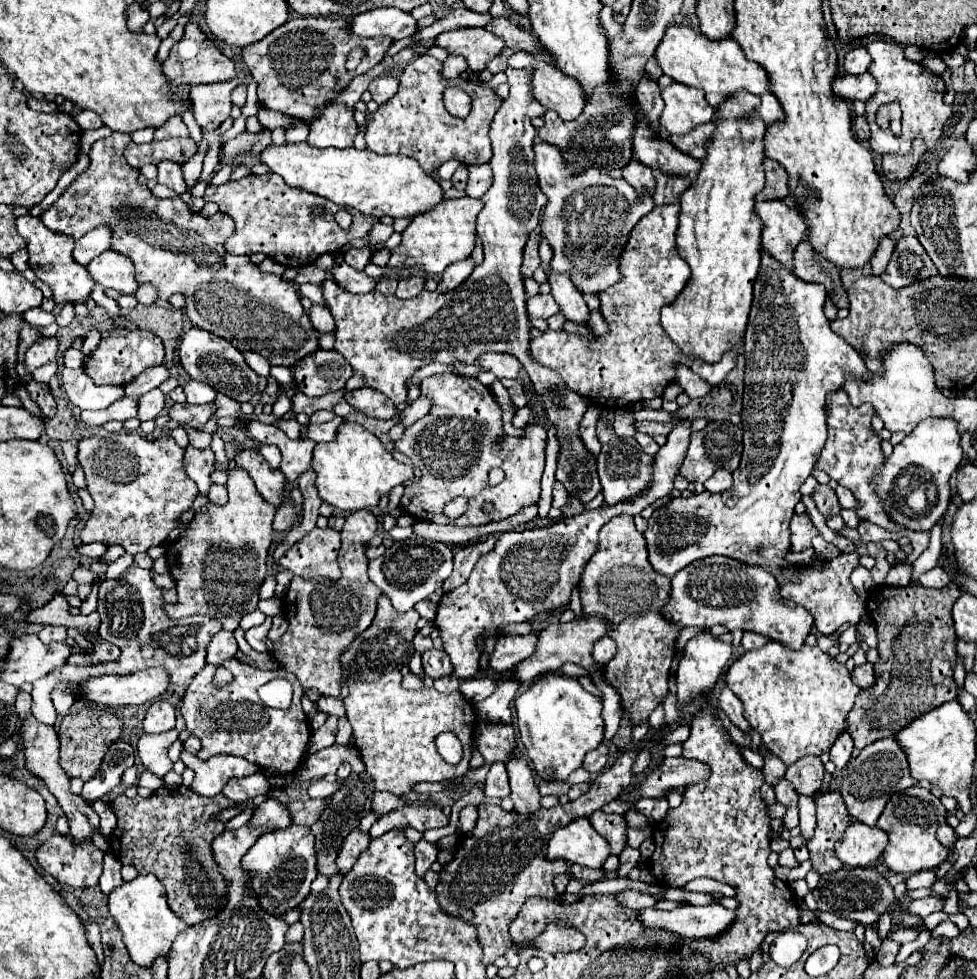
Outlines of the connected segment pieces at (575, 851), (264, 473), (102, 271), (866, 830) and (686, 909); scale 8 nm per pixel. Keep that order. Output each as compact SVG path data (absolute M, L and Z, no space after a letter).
M578 817L578 821L556 829L548 845L550 859L562 857L570 863L578 863L590 869L602 869L608 855L610 845L594 831L588 817Z
M250 449L240 451L234 461L238 467L246 469L248 475L254 479L256 489L264 501L268 501L274 507L282 505L286 479L282 477L280 471L270 469L270 465L266 465L266 459L262 455L258 455L256 451L250 451Z
M106 251L86 265L90 277L102 287L112 287L124 295L134 295L138 283L134 281L134 265L128 257L122 257L114 251Z
M854 821L836 845L836 857L850 867L866 867L876 861L886 847L886 833Z
M684 905L672 911L642 909L640 921L652 929L666 929L680 933L686 939L716 939L720 937L736 919L736 913L724 909L722 905Z

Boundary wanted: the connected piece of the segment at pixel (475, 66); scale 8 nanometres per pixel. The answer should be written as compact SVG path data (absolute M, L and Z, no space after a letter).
M456 29L438 35L434 41L450 55L462 55L468 61L470 71L474 73L484 71L488 61L500 55L506 47L502 39L494 37L486 29Z

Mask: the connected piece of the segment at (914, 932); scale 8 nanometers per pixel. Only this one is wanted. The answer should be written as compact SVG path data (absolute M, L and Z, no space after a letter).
M898 928L891 936L891 939L899 944L911 942L917 938L919 930L915 928Z

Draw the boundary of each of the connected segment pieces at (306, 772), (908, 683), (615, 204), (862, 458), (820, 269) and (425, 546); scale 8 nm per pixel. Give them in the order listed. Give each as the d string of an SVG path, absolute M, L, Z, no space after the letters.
M334 743L306 759L306 767L298 769L296 773L296 783L304 783L304 781L310 781L312 777L324 777L328 773L336 773L336 769L342 763L350 763L354 771L364 771L360 753L354 747Z
M910 581L906 589L884 585L870 599L870 617L878 631L880 659L874 665L878 681L874 689L862 689L858 693L856 705L846 719L848 733L854 739L852 757L858 757L866 745L896 735L916 717L956 699L952 675L958 655L952 607L958 597L960 589L954 581L942 589L926 589Z
M534 145L534 169L538 185L548 197L542 213L542 235L554 249L552 269L570 273L572 281L584 293L598 293L620 281L618 261L634 225L654 207L650 195L636 199L636 189L624 179L614 179L596 169L582 173L582 179L564 169L562 155L554 145Z
M838 389L828 395L826 399L826 423L828 423L828 439L826 445L816 461L816 467L828 473L830 479L834 479L838 485L850 489L858 501L858 507L854 507L860 521L876 523L888 531L900 531L900 525L894 525L884 513L882 513L882 501L874 497L874 491L870 489L870 477L874 477L876 469L882 465L884 455L880 447L880 437L872 431L870 419L874 415L874 407L860 405L854 407L848 399L848 395Z
M804 241L798 245L794 253L794 267L794 275L798 279L808 283L822 283L836 307L848 307L848 293L840 283L840 269L816 253L810 243Z
M410 537L404 541L394 541L392 547L384 551L384 555L370 561L368 575L372 583L390 597L398 611L410 611L418 601L424 601L432 591L442 587L444 579L452 573L452 557L454 551L446 543Z

